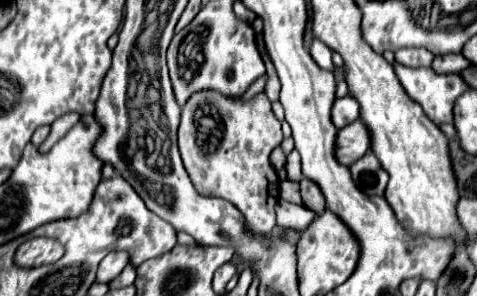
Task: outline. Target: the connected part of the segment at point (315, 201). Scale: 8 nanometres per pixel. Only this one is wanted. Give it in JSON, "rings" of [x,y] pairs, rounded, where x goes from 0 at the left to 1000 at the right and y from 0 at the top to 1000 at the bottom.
{"rings":[[[644,601],[631,608],[631,662],[635,662],[635,682],[639,682],[644,703],[660,709],[665,723],[677,716],[677,703],[681,703],[681,669],[677,669],[673,635],[660,628],[656,608],[644,608]]]}

